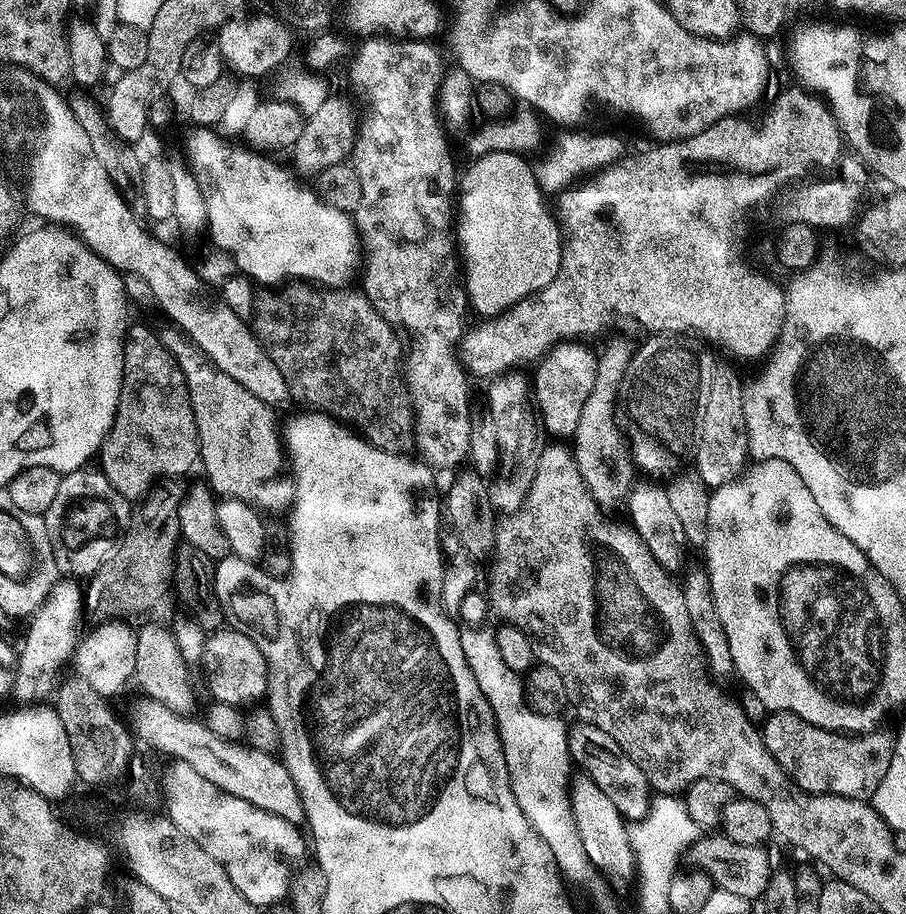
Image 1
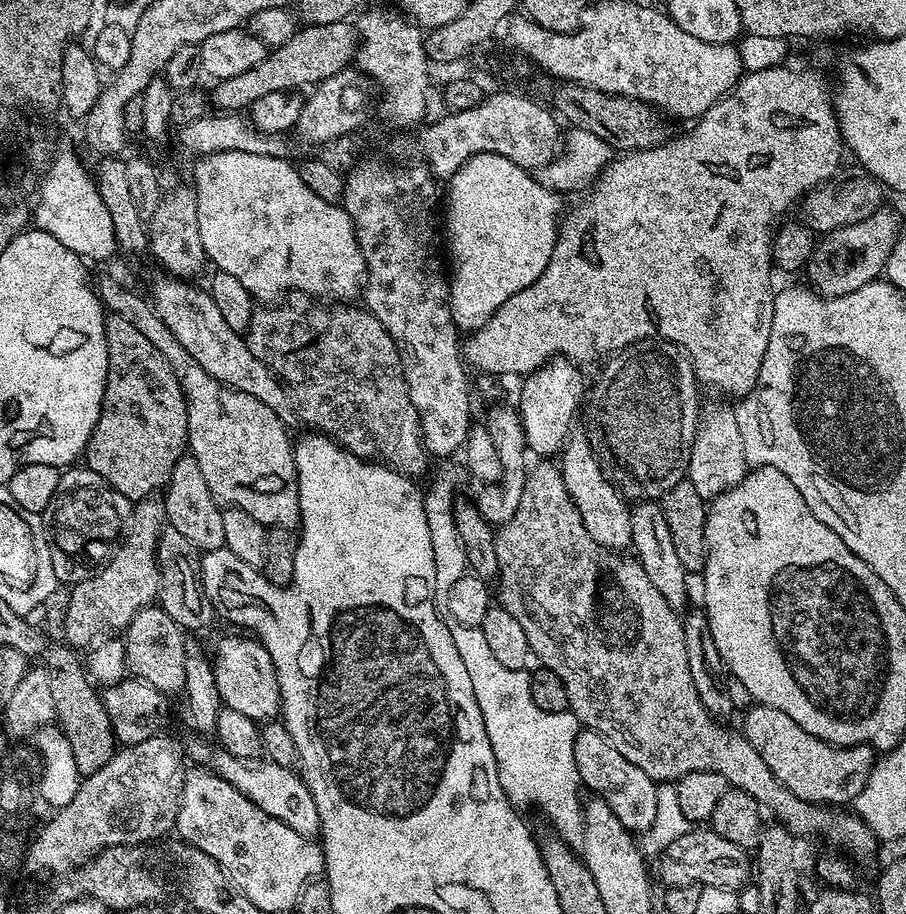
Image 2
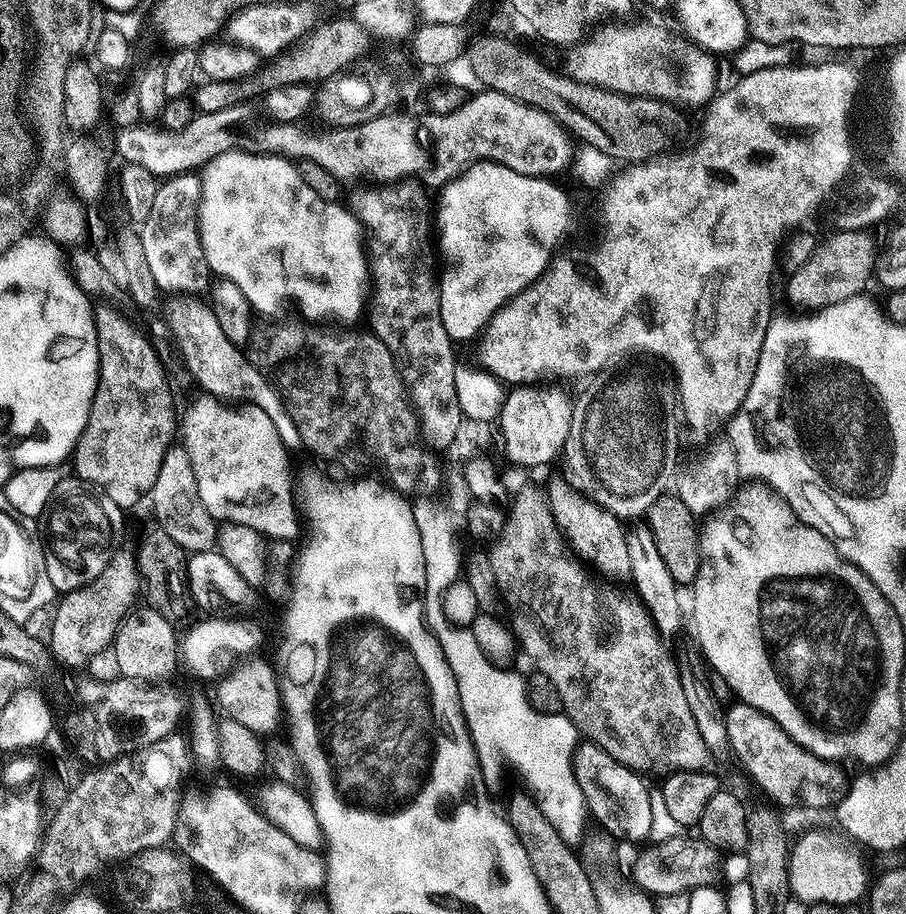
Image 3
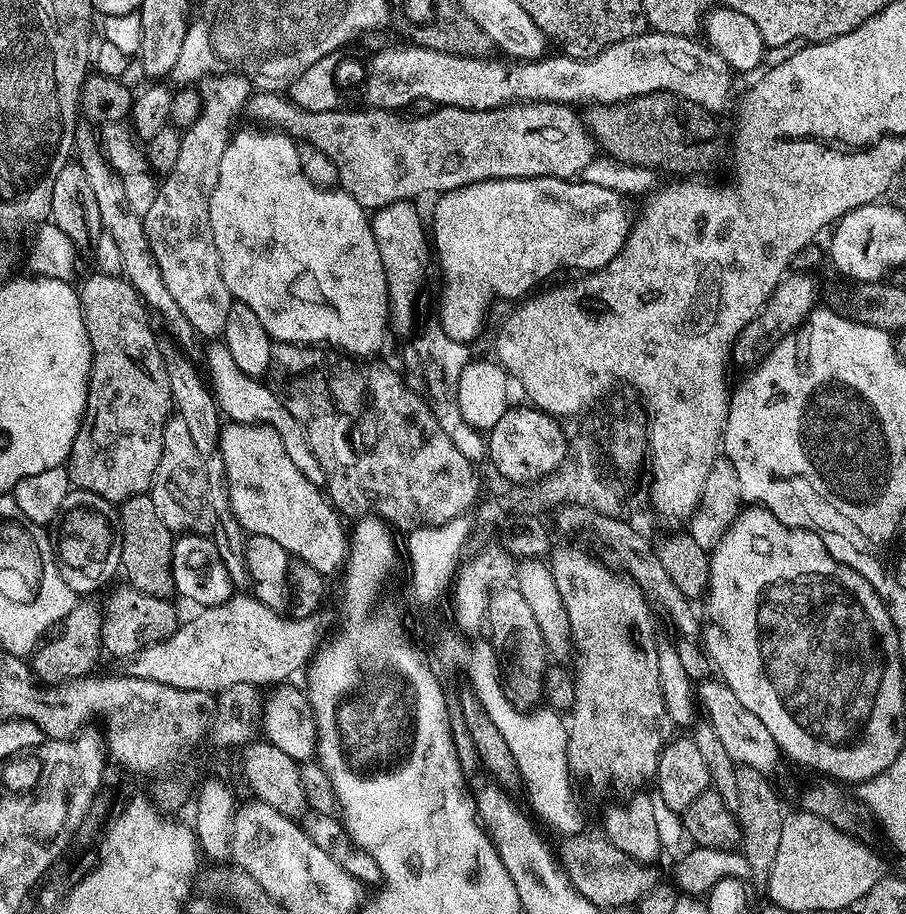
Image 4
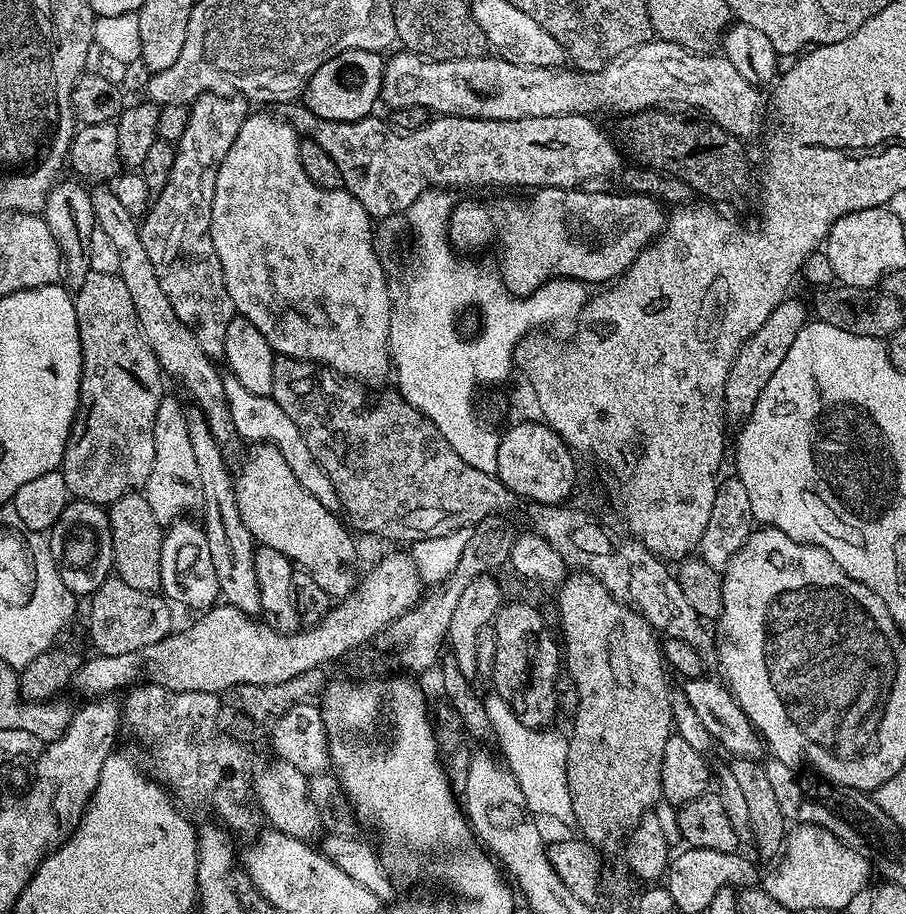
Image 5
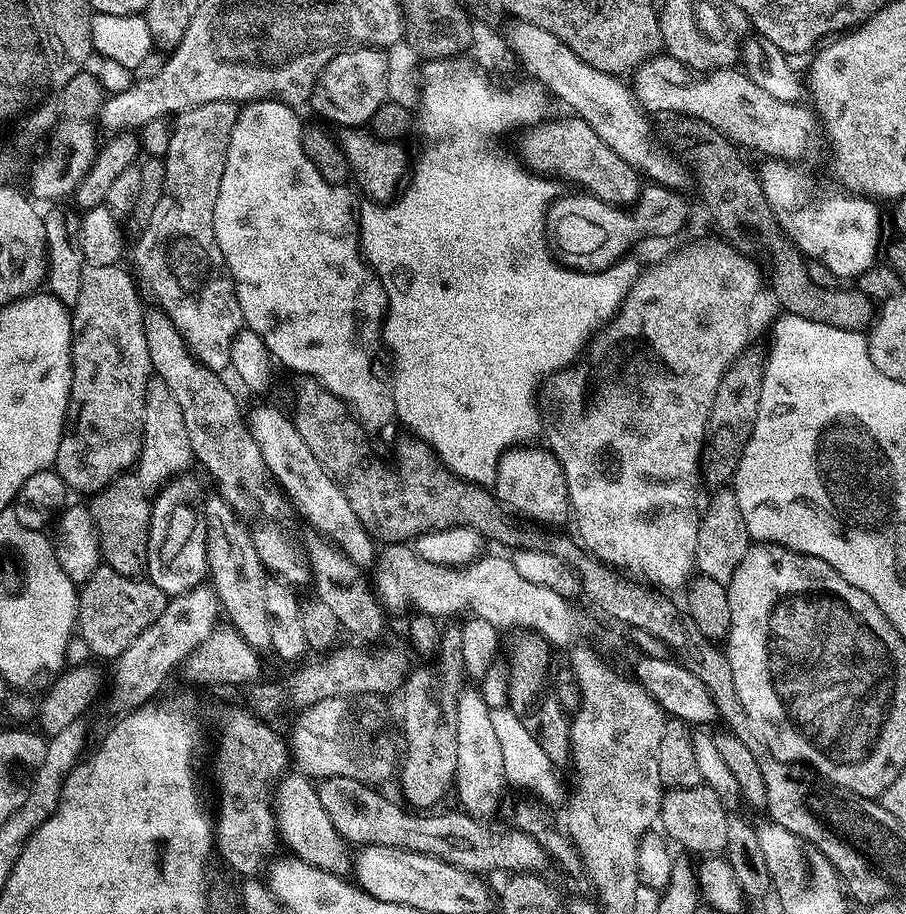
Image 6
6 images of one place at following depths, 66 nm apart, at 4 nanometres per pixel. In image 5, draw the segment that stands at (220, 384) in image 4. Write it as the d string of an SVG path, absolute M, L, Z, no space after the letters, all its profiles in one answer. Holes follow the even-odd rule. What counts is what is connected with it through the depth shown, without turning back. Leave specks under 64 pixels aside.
M228 378L224 381L224 400L228 404L228 419L234 432L236 428L238 435L252 440L248 442L273 444L286 460L286 466L290 466L290 470L294 472L294 478L298 478L298 482L310 495L316 498L324 508L329 510L340 508L340 499L336 496L334 486L330 486L330 478L326 478L322 466L314 462L314 454L310 454L298 426L290 422L282 406L278 406L278 402L274 402L271 395L259 396L251 393L242 386L240 381Z

